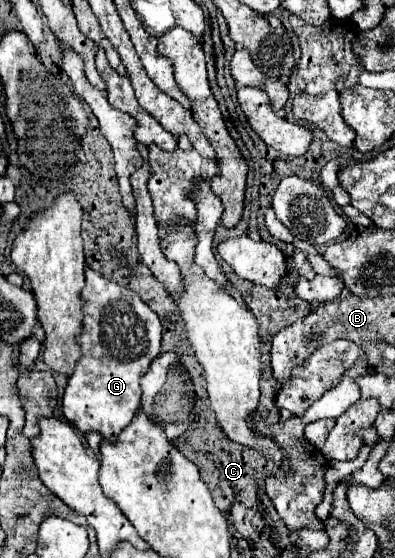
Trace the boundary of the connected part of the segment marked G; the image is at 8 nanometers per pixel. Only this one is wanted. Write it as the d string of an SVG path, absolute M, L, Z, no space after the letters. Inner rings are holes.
M86 270L86 286L82 290L82 334L78 336L82 346L82 358L78 360L72 376L68 376L66 392L62 398L64 418L76 426L82 434L100 432L104 440L116 442L116 436L132 422L140 408L142 388L140 378L148 372L152 360L160 356L162 344L162 324L160 318L148 308L148 304L136 296L136 292L108 282L100 274Z

